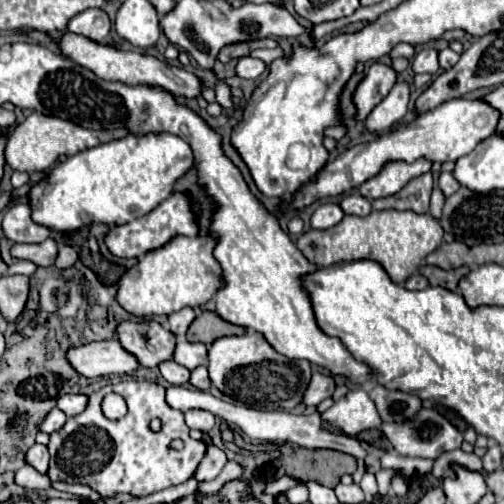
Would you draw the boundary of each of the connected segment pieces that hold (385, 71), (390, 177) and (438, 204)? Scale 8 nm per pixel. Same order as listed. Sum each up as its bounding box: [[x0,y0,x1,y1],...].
[[355,62,397,120],[359,158,431,200],[431,188,445,218]]

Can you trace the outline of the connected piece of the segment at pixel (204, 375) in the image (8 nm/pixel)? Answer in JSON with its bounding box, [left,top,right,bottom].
[189,366,211,390]

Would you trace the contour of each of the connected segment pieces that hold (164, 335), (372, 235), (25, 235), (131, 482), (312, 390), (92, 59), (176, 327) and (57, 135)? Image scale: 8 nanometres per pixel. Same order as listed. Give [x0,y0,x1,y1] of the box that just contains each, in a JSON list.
[[117,320,175,368],[297,210,443,284],[3,204,51,242],[49,380,206,498],[303,372,335,406],[57,32,201,98],[169,308,197,338],[5,112,115,174]]

